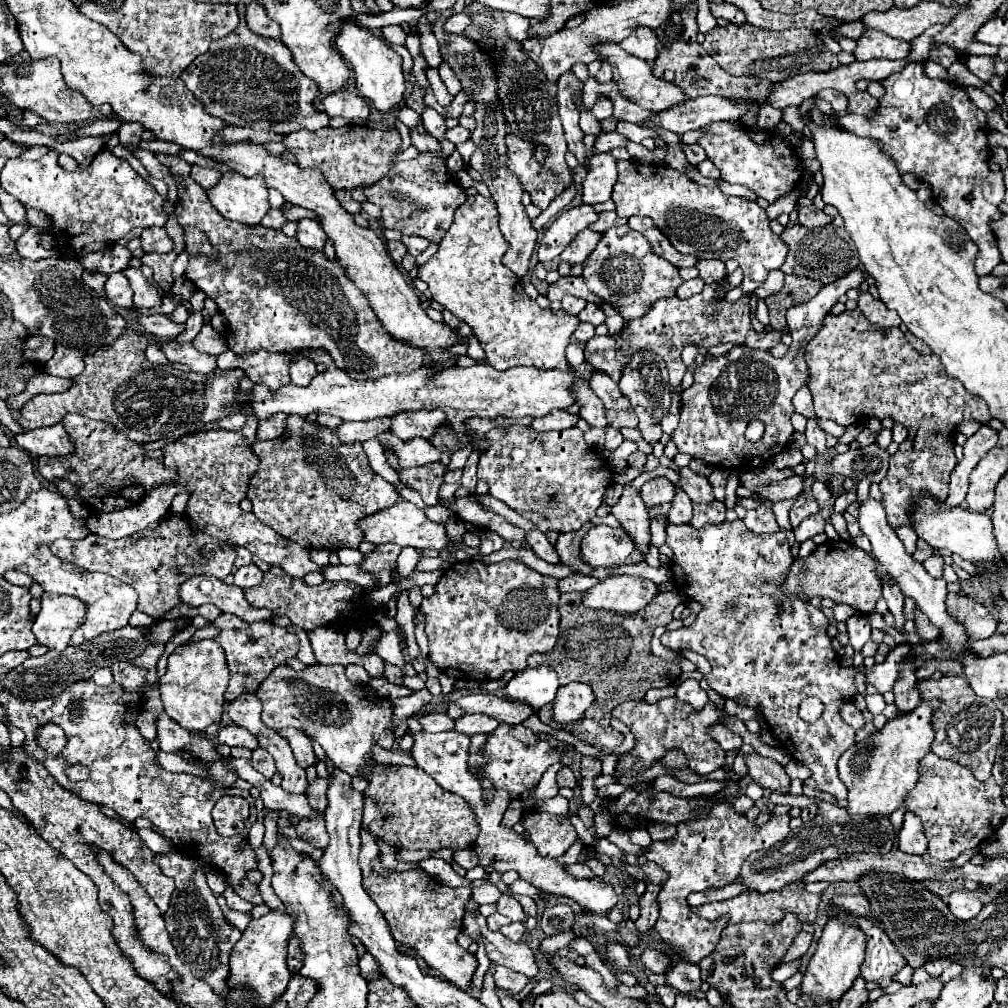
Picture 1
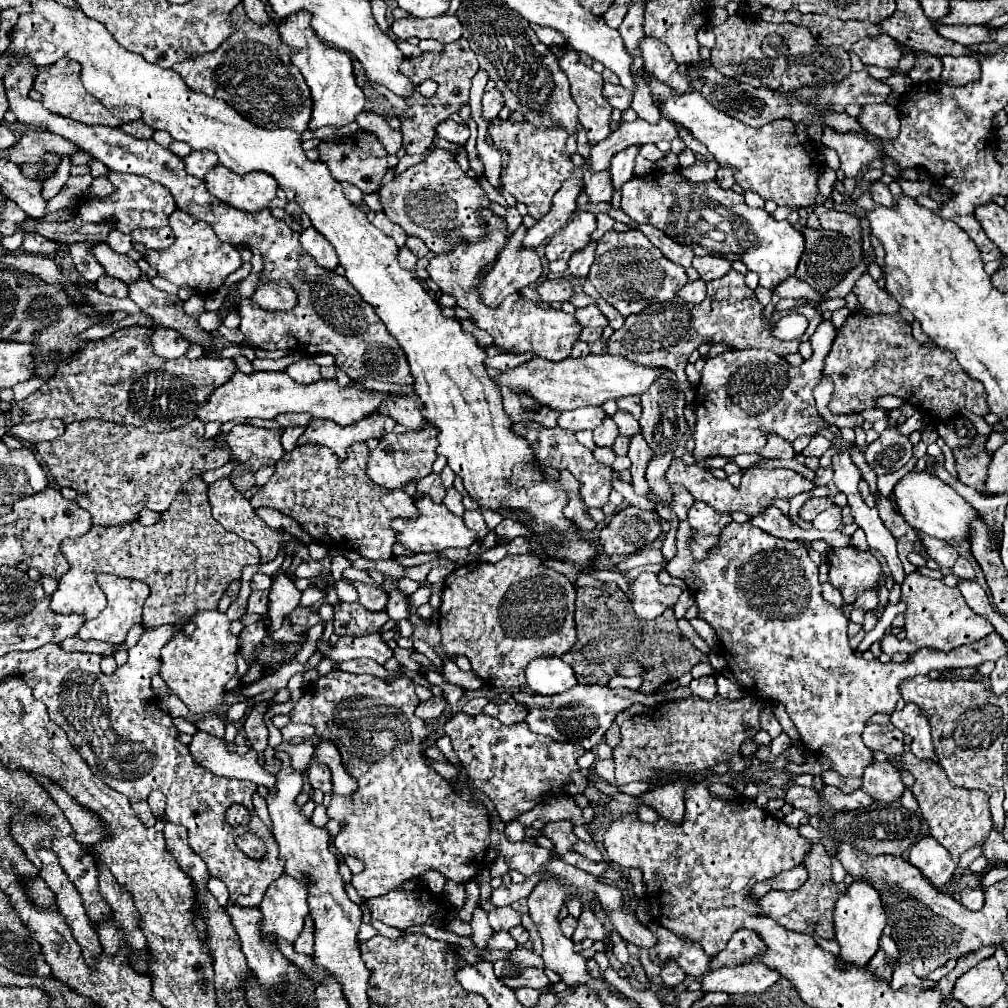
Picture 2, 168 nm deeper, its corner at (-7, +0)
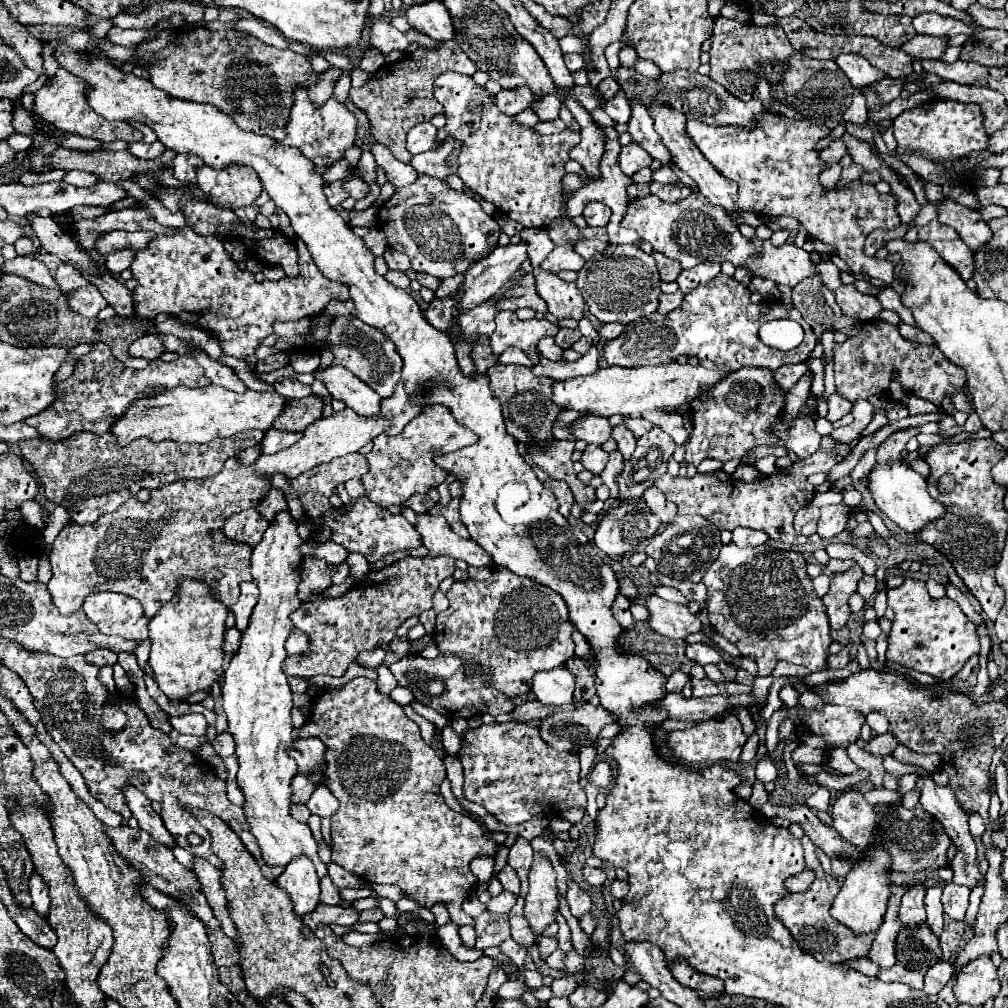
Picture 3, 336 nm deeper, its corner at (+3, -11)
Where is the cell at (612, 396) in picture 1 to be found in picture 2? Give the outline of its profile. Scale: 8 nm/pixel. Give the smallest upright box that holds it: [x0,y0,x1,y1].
[616,396,640,418]

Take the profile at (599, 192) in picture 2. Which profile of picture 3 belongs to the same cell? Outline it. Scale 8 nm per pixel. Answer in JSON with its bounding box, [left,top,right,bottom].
[584,203,610,227]

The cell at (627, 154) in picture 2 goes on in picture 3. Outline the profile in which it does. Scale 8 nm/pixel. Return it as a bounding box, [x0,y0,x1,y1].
[620,143,652,177]

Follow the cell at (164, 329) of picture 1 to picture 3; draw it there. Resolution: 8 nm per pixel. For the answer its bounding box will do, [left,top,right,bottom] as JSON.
[2,255,58,289]

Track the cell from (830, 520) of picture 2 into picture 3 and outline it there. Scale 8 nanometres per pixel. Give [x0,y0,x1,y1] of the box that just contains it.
[818,503,852,539]

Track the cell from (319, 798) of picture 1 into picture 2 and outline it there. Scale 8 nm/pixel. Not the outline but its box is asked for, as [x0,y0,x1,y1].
[290,670,490,900]

